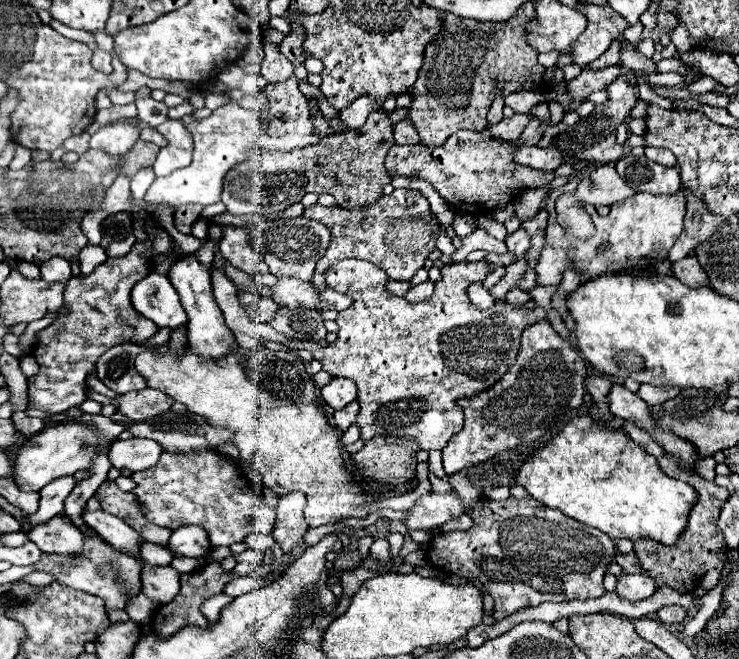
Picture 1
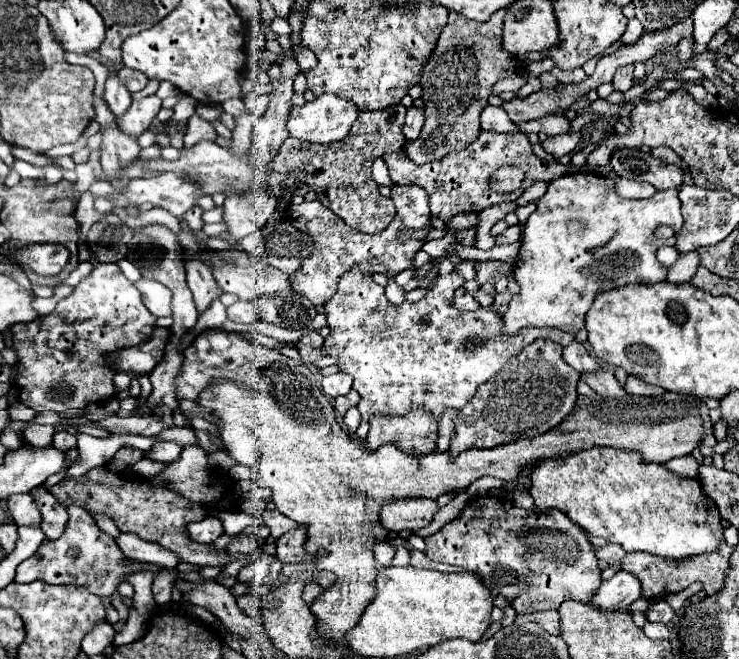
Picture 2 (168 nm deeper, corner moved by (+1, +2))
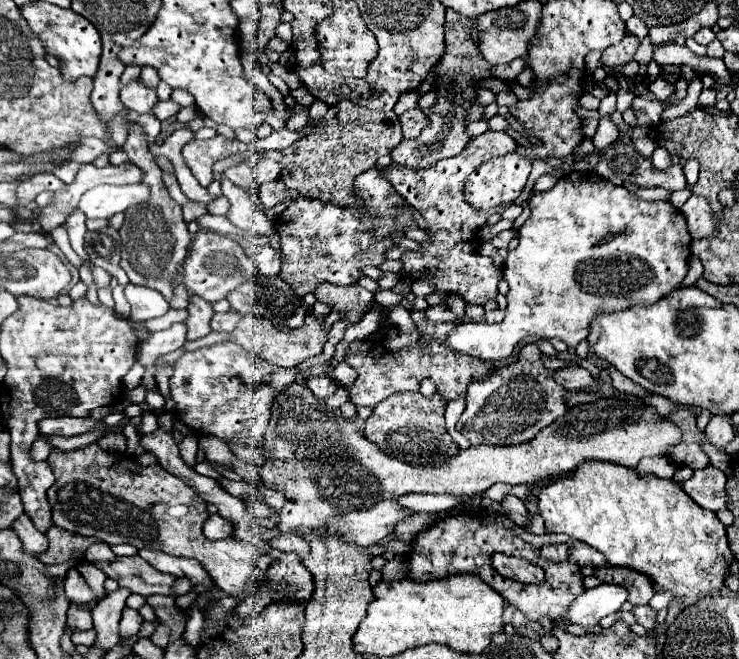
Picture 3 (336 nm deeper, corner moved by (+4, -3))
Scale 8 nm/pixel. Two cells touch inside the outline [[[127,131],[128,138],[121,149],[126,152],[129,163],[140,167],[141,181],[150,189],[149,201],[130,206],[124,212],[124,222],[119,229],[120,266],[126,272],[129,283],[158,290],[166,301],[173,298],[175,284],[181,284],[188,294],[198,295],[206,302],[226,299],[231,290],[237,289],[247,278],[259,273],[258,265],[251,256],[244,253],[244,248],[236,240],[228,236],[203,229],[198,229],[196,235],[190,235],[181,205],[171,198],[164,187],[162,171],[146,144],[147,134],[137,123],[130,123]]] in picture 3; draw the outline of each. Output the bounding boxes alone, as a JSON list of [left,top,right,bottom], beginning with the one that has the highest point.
[[119,123,193,301],[174,229,258,303]]

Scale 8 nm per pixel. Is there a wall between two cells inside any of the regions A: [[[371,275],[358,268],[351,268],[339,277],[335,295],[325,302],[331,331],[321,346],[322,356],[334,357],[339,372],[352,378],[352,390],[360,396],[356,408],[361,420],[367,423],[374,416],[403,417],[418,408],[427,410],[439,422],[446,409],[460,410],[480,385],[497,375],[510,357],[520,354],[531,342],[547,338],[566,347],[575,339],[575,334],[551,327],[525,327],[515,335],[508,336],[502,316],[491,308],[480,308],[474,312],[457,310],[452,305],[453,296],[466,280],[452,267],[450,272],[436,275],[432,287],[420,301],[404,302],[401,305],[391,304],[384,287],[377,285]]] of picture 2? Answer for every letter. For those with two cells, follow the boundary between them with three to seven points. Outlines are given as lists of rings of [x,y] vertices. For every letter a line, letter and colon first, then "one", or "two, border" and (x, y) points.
A: one

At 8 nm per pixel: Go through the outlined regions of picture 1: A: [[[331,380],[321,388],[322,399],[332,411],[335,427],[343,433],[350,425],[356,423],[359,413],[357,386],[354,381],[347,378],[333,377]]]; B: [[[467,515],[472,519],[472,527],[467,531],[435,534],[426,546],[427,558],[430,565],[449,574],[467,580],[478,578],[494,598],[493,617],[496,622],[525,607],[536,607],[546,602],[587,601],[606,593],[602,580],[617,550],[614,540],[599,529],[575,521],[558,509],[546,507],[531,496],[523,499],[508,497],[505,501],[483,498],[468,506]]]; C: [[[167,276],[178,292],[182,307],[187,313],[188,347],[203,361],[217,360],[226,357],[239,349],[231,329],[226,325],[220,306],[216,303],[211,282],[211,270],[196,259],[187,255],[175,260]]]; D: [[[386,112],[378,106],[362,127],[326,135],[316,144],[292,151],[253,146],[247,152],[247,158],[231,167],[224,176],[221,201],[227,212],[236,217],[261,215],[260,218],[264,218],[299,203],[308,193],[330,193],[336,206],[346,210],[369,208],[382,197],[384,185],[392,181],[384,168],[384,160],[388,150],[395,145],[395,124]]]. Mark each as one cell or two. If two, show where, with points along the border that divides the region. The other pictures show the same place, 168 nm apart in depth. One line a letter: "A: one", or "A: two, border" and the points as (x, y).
A: two, border (356, 400), (352, 400), (345, 407), (332, 411)
B: one
C: one
D: one

